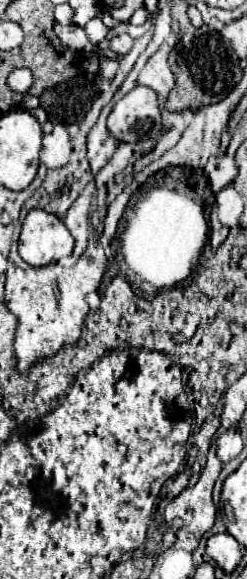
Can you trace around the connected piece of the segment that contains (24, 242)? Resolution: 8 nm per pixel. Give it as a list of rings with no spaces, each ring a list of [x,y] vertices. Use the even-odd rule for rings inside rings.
[[[38,208],[26,216],[18,240],[18,252],[26,264],[34,268],[56,264],[73,248],[74,238],[62,220]]]

